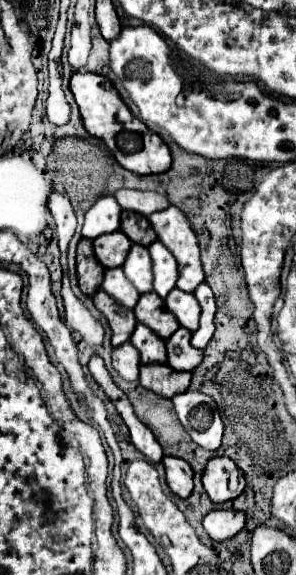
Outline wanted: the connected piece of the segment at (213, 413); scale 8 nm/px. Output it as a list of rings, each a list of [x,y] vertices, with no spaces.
[[[185,391],[175,395],[173,399],[179,421],[191,439],[209,451],[217,451],[223,437],[223,421],[219,415],[219,407],[215,401],[199,391]]]

